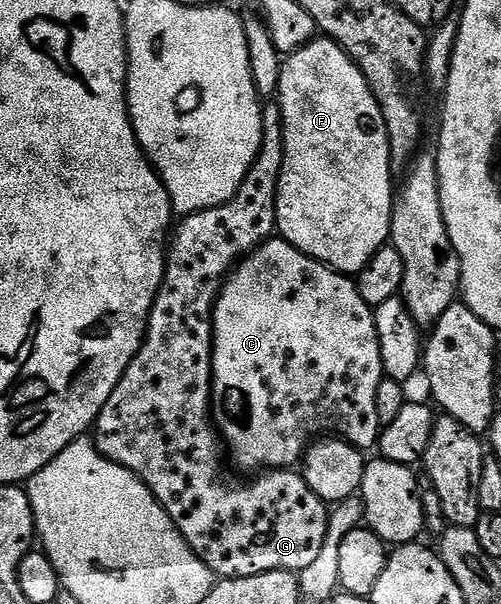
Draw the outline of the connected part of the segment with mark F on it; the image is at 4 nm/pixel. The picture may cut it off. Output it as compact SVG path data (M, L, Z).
M317 37L309 45L305 45L297 53L286 56L283 59L281 69L281 81L279 82L279 93L277 96L279 108L283 111L283 136L285 137L285 161L279 171L279 184L277 185L277 201L275 202L275 225L278 234L291 243L302 255L308 255L319 263L324 263L333 271L348 277L358 276L365 265L381 250L388 246L391 238L391 210L395 208L396 188L391 187L391 146L387 140L387 130L381 109L377 105L375 95L371 92L371 86L365 81L361 69L334 41L326 37Z

